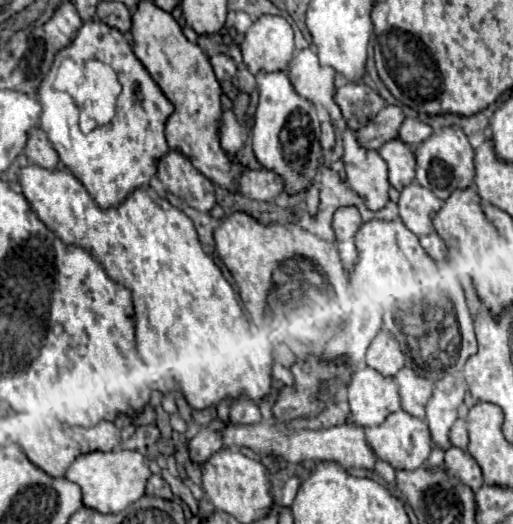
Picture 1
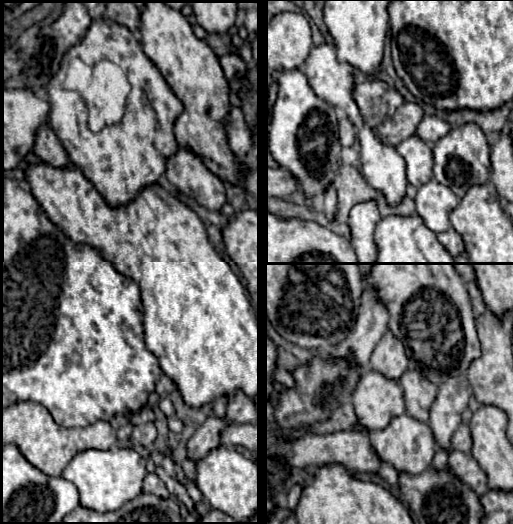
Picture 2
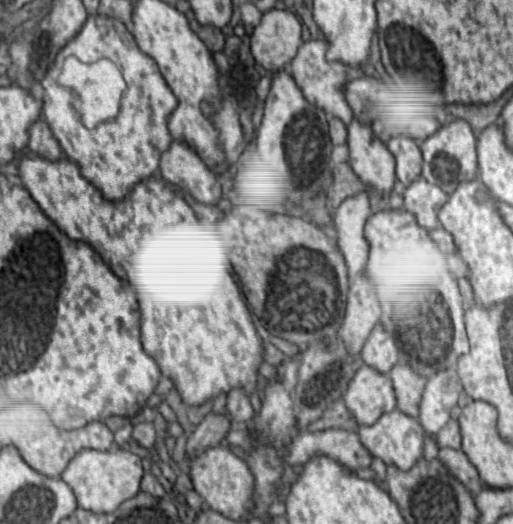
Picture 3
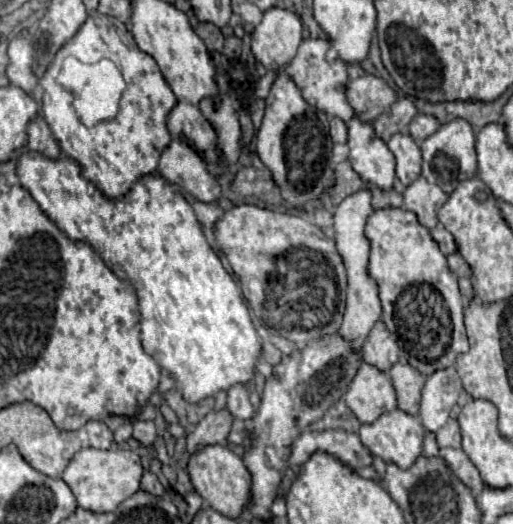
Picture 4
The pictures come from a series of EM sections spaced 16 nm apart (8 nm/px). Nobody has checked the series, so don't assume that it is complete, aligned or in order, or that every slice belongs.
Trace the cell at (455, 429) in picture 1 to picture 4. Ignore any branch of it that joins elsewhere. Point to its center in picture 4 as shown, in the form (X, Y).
(450, 437)

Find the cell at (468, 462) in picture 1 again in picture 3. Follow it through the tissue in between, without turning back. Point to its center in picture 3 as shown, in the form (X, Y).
(458, 462)

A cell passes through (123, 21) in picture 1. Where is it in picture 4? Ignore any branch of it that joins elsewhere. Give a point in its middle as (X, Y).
(112, 5)

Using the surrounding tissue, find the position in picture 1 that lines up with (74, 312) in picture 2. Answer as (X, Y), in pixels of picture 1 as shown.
(66, 318)

